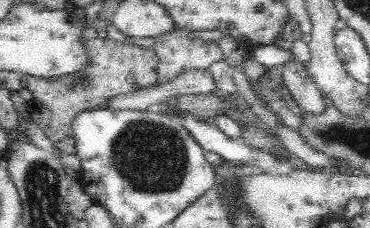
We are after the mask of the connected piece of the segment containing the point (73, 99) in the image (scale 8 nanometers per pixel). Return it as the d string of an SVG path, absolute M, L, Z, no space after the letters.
M82 37L79 42L84 48L86 59L81 68L67 74L57 76L35 76L32 74L22 74L21 88L28 89L32 93L32 99L27 102L31 119L46 133L53 145L64 151L66 155L76 154L76 146L72 133L72 120L80 113L92 111L96 108L107 108L109 102L122 94L129 94L142 88L158 87L160 83L160 60L154 49L132 45L125 41L113 40L112 38L86 38Z

